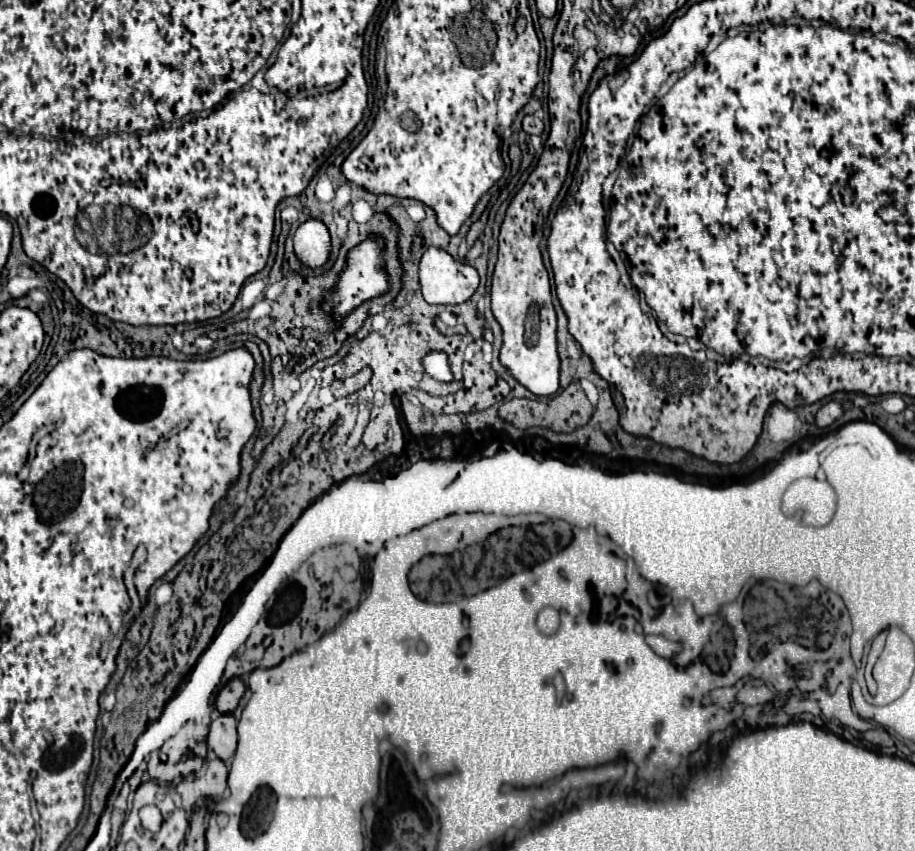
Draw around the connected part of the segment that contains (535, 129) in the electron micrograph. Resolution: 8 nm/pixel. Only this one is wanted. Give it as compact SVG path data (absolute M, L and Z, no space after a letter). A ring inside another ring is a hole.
M524 116L522 128L528 134L542 134L544 132L544 122L540 118L536 118L536 116Z

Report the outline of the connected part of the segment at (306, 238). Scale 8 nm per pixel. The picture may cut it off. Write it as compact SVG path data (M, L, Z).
M310 218L298 226L293 237L294 252L306 268L322 268L332 252L330 232L322 220Z

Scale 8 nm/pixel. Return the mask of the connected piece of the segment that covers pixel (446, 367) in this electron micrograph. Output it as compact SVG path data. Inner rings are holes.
M438 350L428 352L422 358L422 368L434 380L440 380L440 382L452 382L454 380L454 374L450 370L450 360L448 360L446 352L438 352Z

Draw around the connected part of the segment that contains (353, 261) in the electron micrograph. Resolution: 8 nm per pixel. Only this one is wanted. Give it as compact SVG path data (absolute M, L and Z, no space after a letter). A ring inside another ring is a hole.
M370 236L362 244L358 244L356 248L350 250L348 264L346 264L344 272L340 274L336 288L332 290L332 296L326 298L324 306L328 306L332 310L332 316L336 320L340 320L346 314L350 314L356 306L360 306L362 302L378 296L386 290L388 290L388 274L382 268L382 240L376 236Z

